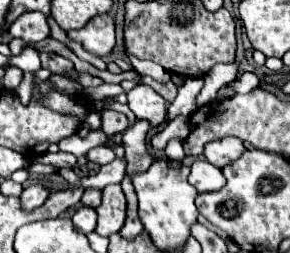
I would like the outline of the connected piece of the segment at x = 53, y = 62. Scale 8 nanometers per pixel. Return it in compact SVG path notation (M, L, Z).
M43 52L40 54L40 60L42 68L48 69L55 74L68 72L71 80L78 80L78 72L75 70L73 63L68 59L56 54Z

